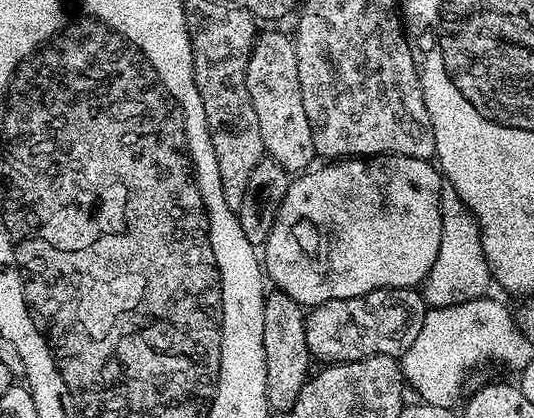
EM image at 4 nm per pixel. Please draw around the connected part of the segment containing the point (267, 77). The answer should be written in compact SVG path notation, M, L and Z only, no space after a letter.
M262 30L258 34L251 48L251 57L247 61L247 93L251 93L251 105L255 105L255 117L259 117L259 133L263 137L266 156L290 173L304 173L310 170L314 166L317 150L313 144L311 121L307 121L307 109L303 109L297 48L290 36L288 39L281 31Z

